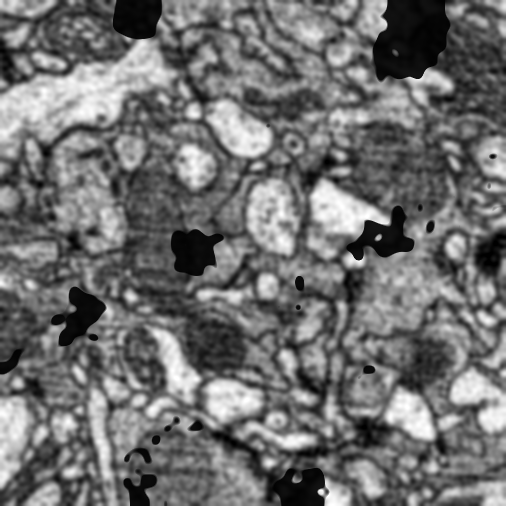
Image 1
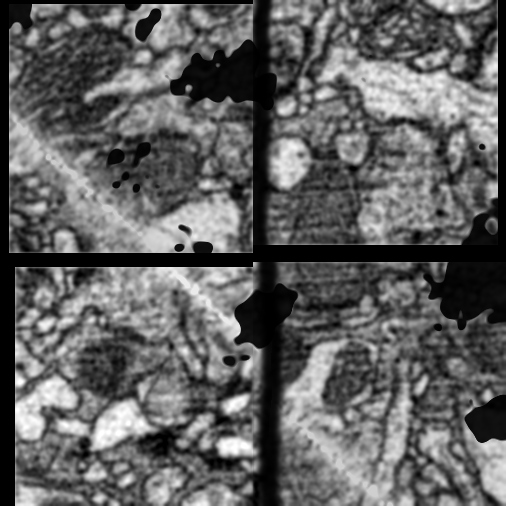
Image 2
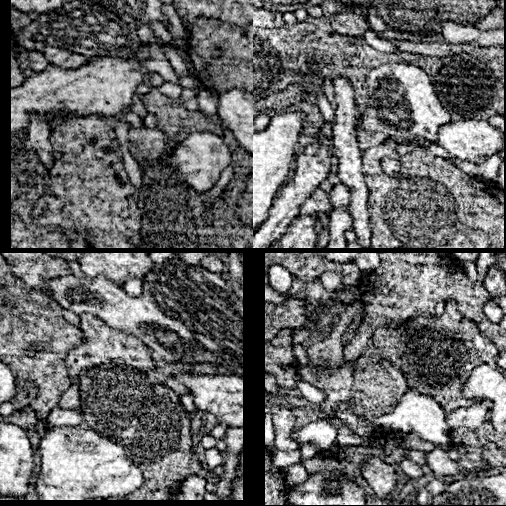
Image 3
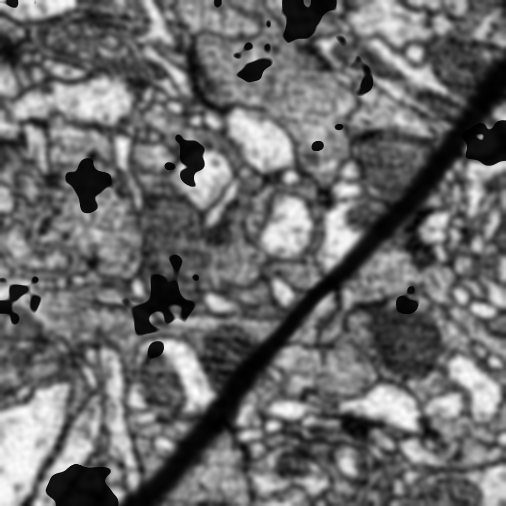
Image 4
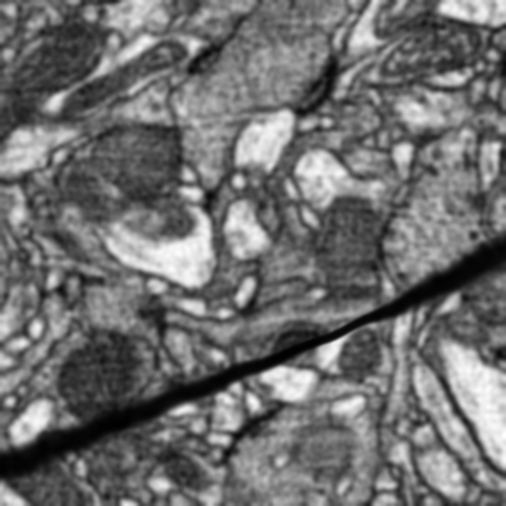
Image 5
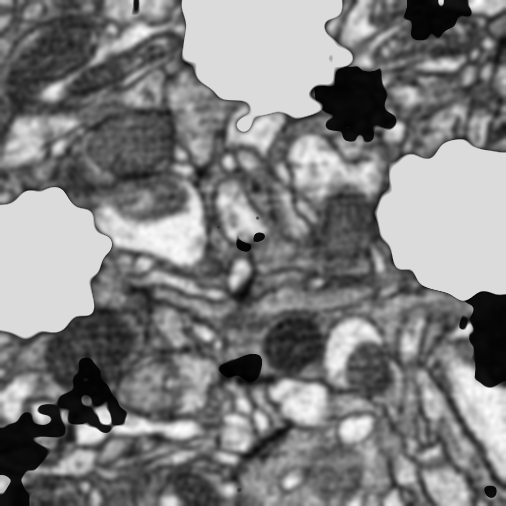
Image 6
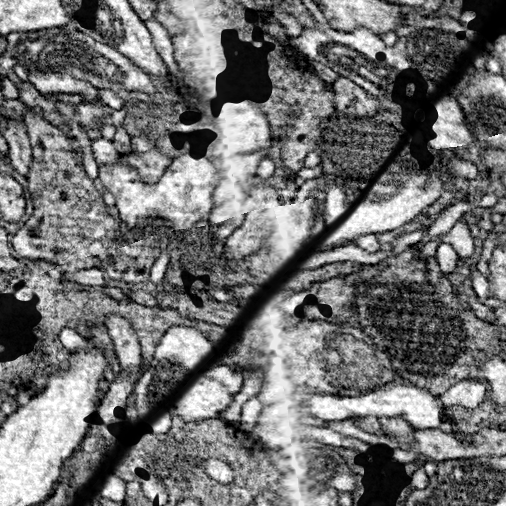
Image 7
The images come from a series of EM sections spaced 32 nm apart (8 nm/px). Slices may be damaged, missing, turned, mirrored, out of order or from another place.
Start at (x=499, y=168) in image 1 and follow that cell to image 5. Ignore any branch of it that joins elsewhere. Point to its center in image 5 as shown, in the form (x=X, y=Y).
(x=26, y=149)

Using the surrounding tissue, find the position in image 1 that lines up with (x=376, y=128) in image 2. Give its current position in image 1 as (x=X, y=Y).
(x=109, y=131)

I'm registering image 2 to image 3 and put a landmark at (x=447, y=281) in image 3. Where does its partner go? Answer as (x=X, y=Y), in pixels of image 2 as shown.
(x=95, y=291)

